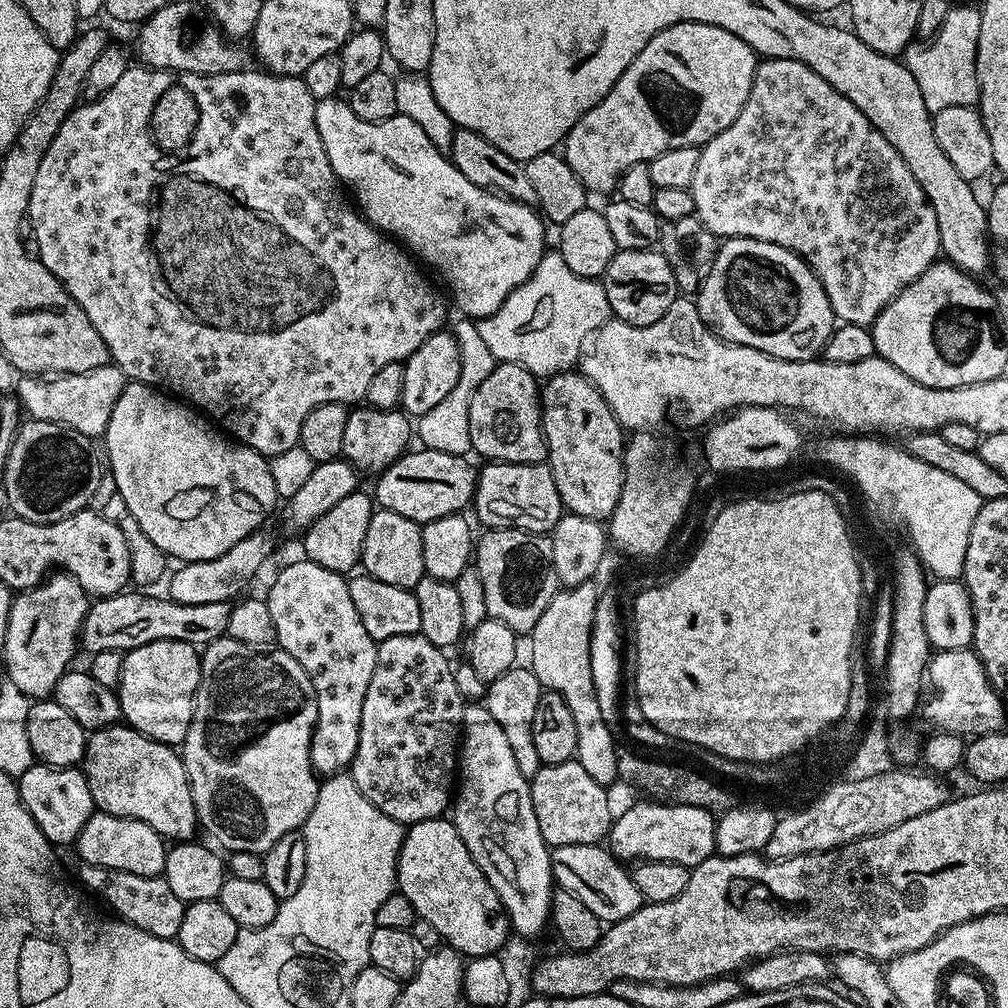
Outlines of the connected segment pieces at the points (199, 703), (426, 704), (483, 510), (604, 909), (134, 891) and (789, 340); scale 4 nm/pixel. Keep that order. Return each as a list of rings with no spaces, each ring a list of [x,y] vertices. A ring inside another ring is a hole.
[[[227,634],[200,652],[200,685],[190,730],[182,745],[182,759],[199,827],[203,831],[205,828],[221,844],[221,849],[228,848],[229,853],[250,850],[263,854],[270,851],[278,838],[303,829],[321,786],[310,758],[317,722],[314,686],[306,670],[290,654],[254,648]]]
[[[419,634],[379,641],[374,678],[370,678],[370,686],[366,686],[366,702],[362,702],[358,750],[350,765],[350,775],[358,790],[366,794],[382,814],[394,818],[402,826],[441,819],[454,800],[454,777],[458,772],[458,745],[461,743],[466,701],[462,694],[458,694],[453,665],[448,665],[444,656],[447,656],[445,649],[434,646],[434,642]]]
[[[488,462],[479,469],[476,478],[474,509],[485,529],[517,528],[529,534],[548,534],[565,515],[564,503],[558,498],[554,474],[547,463],[501,464]]]
[[[575,844],[551,849],[552,878],[559,887],[578,894],[589,910],[602,922],[615,922],[634,914],[646,902],[634,886],[632,873],[600,844]]]
[[[84,864],[81,869],[79,883],[89,893],[97,892],[113,908],[111,911],[119,919],[146,930],[146,934],[176,940],[178,930],[182,926],[182,914],[186,905],[182,898],[178,898],[178,894],[174,894],[174,890],[170,890],[170,882],[166,882],[163,875],[126,874],[126,870],[110,870],[89,864]]]
[[[734,236],[725,239],[717,247],[710,274],[706,274],[694,299],[700,317],[717,336],[729,340],[731,344],[750,346],[783,360],[817,359],[832,337],[832,332],[838,327],[830,298],[826,298],[826,290],[820,279],[812,273],[811,266],[798,254],[774,242],[762,242],[758,238]]]

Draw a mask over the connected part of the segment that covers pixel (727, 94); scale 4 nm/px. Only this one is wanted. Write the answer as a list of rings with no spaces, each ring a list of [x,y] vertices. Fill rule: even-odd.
[[[687,20],[654,34],[654,38],[642,46],[642,54],[638,54],[638,58],[626,66],[622,78],[614,82],[610,94],[606,94],[598,106],[582,114],[568,131],[562,141],[564,160],[589,193],[615,193],[621,174],[630,170],[630,166],[647,164],[658,158],[658,154],[666,154],[666,150],[678,150],[678,146],[700,148],[722,134],[722,130],[738,118],[742,106],[746,106],[757,63],[755,50],[746,46],[742,38],[730,34],[730,30],[718,26]]]

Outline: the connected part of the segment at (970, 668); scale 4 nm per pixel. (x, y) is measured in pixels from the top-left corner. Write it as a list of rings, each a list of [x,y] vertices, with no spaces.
[[[972,648],[937,651],[928,661],[926,684],[932,687],[932,693],[929,696],[927,693],[922,712],[924,708],[924,716],[933,724],[933,729],[965,738],[1005,731],[1005,701],[992,688],[984,663],[977,658]]]

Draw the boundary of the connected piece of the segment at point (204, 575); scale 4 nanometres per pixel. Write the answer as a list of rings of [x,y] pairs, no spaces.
[[[264,530],[252,532],[218,558],[181,563],[180,569],[171,573],[172,581],[171,576],[167,581],[167,595],[176,603],[186,604],[235,601],[243,593],[240,591],[259,574],[260,567],[267,562],[271,552],[272,540]]]

